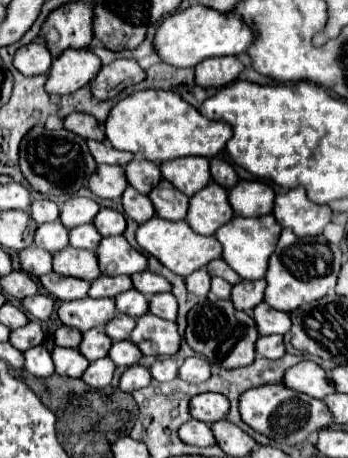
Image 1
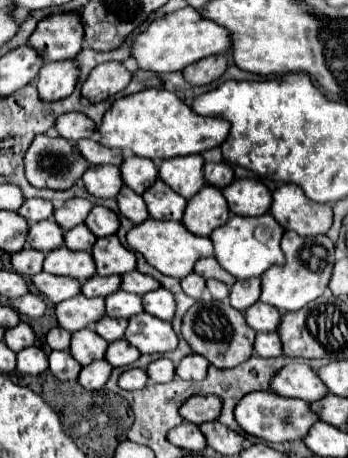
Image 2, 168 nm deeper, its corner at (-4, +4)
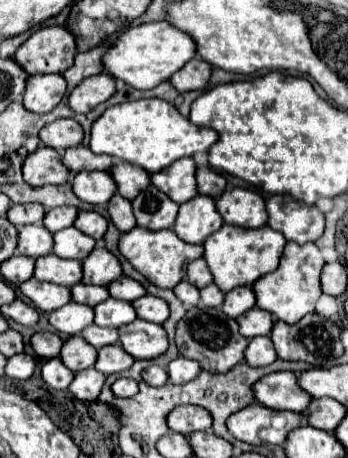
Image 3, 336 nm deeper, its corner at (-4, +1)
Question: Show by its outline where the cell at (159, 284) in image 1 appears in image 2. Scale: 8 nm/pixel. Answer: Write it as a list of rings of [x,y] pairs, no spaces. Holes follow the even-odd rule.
[[[131,271],[131,273],[121,275],[121,289],[127,291],[127,293],[145,295],[147,291],[159,289],[159,283],[153,277],[149,277],[149,275],[143,275],[139,271]]]

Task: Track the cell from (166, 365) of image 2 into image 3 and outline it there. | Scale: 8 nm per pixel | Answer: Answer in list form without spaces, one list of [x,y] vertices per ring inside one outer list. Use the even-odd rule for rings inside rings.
[[[151,364],[145,372],[143,372],[143,380],[151,386],[163,386],[169,376],[167,376],[167,370],[163,366],[157,366],[157,364]]]

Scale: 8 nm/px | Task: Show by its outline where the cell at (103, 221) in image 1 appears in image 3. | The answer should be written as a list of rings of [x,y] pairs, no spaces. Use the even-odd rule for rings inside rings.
[[[89,210],[89,212],[81,212],[81,214],[77,216],[77,220],[75,220],[73,226],[79,228],[83,234],[95,238],[95,240],[101,240],[101,238],[105,236],[105,232],[107,232],[109,222],[107,222],[107,218],[101,216],[99,212]]]

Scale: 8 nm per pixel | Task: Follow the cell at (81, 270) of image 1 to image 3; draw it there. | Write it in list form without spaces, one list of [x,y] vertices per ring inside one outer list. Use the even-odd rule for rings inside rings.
[[[49,254],[35,260],[35,278],[71,288],[81,282],[83,266],[79,260],[63,260],[55,254]]]

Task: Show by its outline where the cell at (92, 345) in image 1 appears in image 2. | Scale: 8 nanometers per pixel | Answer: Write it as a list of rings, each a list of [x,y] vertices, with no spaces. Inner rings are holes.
[[[81,329],[71,335],[71,349],[69,353],[73,355],[75,361],[81,365],[89,365],[91,361],[103,359],[107,349],[107,341],[101,339],[93,329]]]

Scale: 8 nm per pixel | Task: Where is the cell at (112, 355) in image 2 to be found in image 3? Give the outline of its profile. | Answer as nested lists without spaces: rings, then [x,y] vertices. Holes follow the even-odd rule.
[[[111,344],[111,346],[105,346],[99,350],[99,358],[95,362],[95,368],[99,368],[99,372],[109,376],[109,374],[117,374],[117,372],[131,368],[133,362],[135,362],[135,358],[129,352],[125,352],[123,346]]]

